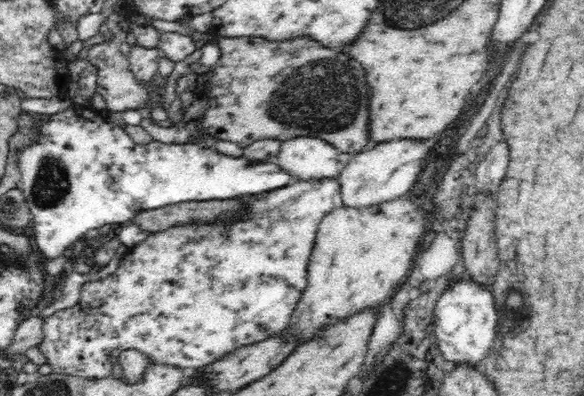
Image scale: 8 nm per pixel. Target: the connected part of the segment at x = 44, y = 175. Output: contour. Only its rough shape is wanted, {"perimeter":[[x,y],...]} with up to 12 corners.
{"perimeter":[[90,107],[35,126],[18,187],[48,262],[142,211],[261,195],[277,162],[136,144]]}

